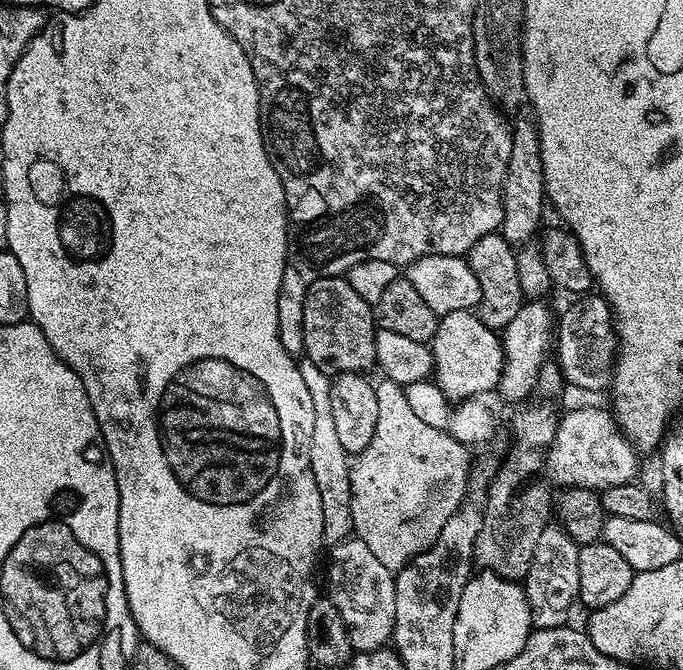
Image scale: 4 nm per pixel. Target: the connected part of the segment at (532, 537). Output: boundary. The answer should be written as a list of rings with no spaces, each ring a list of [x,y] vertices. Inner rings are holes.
[[[537,400],[538,402],[521,403],[513,412],[512,416],[512,436],[514,438],[512,446],[506,456],[501,459],[501,466],[491,480],[488,487],[487,502],[484,504],[482,527],[475,539],[475,558],[474,562],[483,569],[506,577],[507,580],[523,581],[530,568],[530,562],[539,541],[542,530],[544,530],[551,521],[554,512],[554,496],[551,496],[551,487],[545,482],[538,482],[534,473],[545,467],[546,455],[554,440],[554,434],[557,433],[559,424],[558,412],[548,404],[548,402]]]

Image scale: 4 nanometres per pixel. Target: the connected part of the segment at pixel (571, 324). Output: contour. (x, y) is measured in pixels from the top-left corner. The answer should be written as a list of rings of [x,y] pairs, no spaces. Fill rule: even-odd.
[[[586,294],[572,303],[556,322],[554,356],[569,387],[586,392],[596,392],[609,387],[612,365],[615,364],[618,347],[612,309],[599,294]]]

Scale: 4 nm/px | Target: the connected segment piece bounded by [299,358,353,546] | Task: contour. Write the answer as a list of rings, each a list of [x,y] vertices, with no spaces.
[[[307,358],[299,361],[302,382],[310,390],[314,402],[314,431],[310,434],[310,466],[314,470],[314,482],[318,482],[318,498],[322,498],[322,526],[325,545],[341,544],[353,535],[350,514],[350,453],[344,449],[334,426],[334,414],[330,414],[329,373],[318,370]]]

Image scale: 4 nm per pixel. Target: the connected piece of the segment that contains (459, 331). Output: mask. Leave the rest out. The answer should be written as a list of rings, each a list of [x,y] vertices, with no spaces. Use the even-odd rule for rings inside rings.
[[[475,311],[439,317],[430,347],[435,368],[434,383],[449,400],[475,400],[487,397],[487,392],[497,391],[504,365],[504,345],[501,337],[487,328]]]

